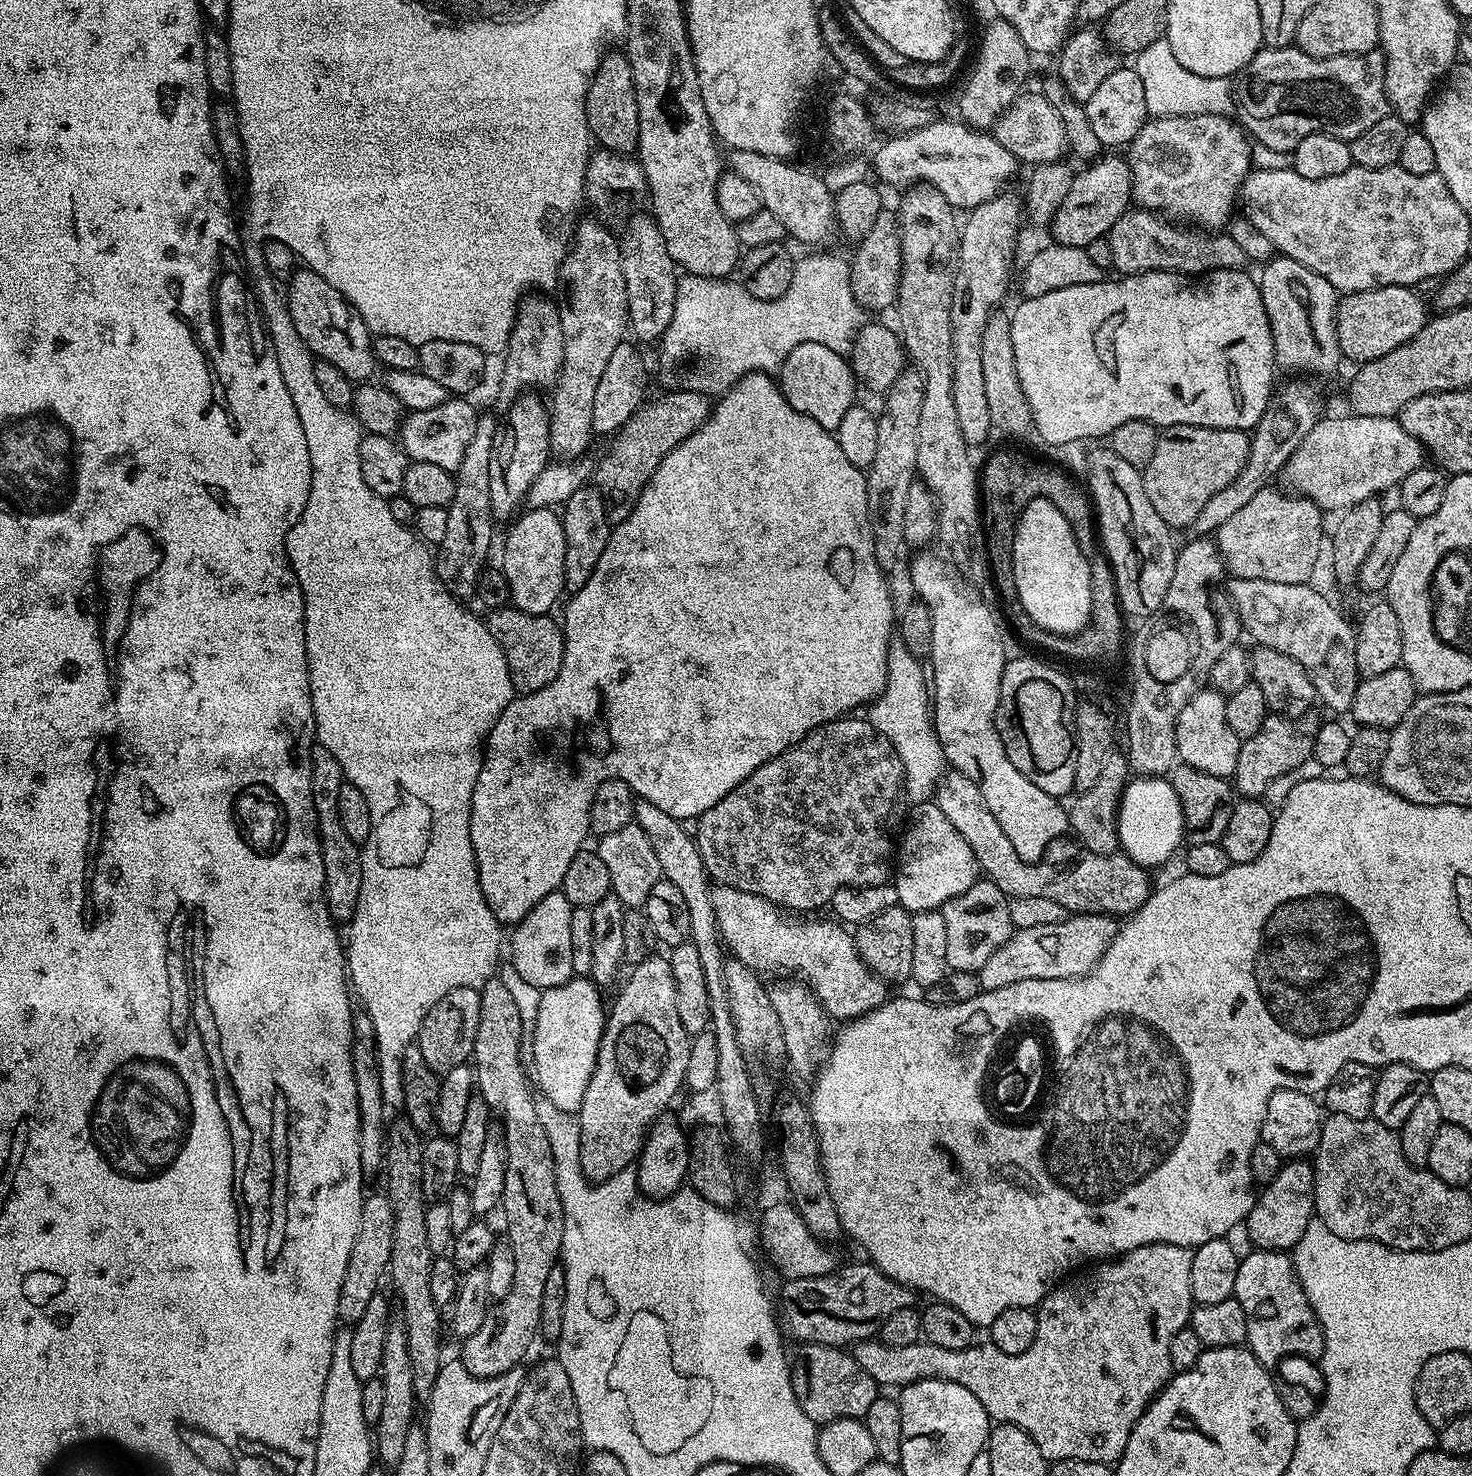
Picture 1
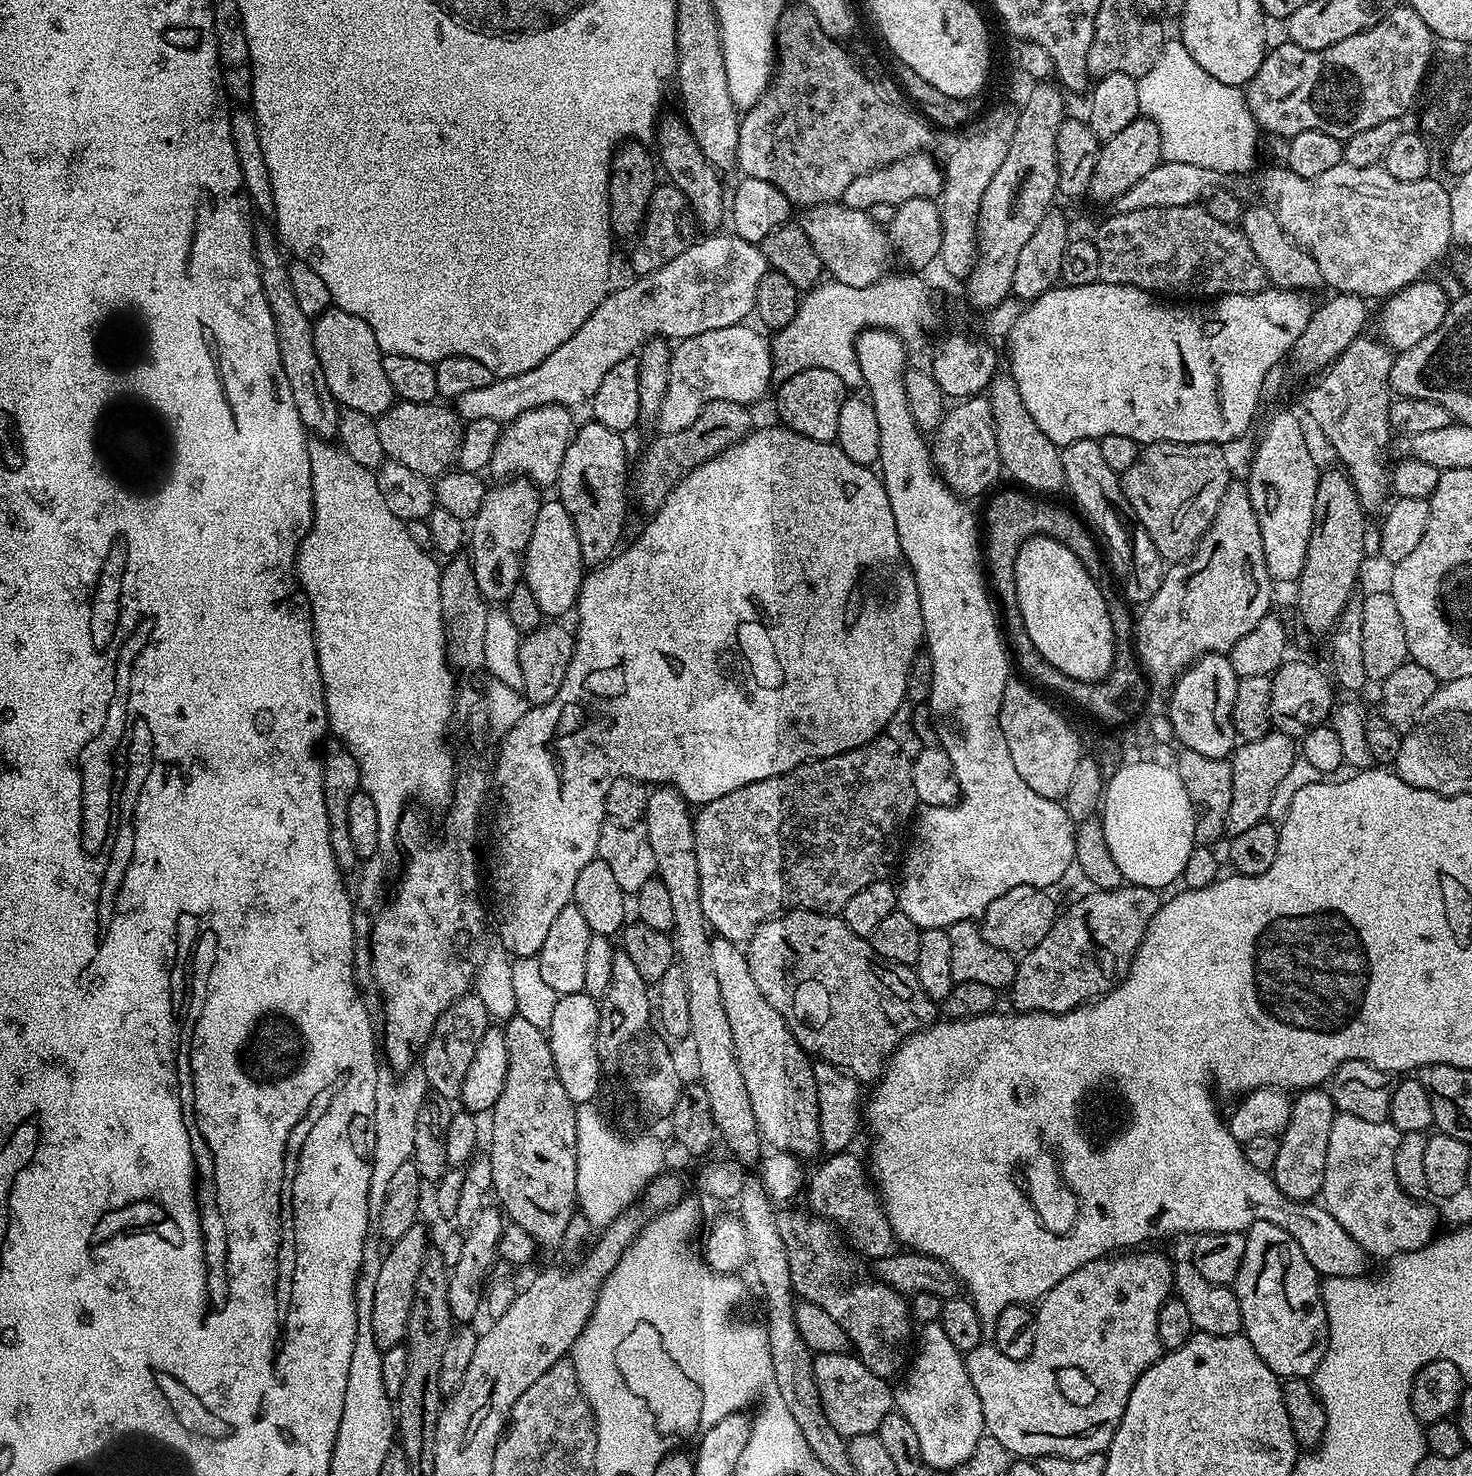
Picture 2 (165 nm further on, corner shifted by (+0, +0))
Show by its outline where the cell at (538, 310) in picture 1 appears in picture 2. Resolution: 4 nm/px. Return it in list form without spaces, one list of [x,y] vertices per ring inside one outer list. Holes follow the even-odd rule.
[[[547,404],[526,410],[503,425],[487,466],[487,471],[492,472],[493,481],[507,482],[513,478],[523,478],[537,486],[555,485],[560,479],[562,458],[574,435],[574,423],[568,412],[571,411],[563,404]]]

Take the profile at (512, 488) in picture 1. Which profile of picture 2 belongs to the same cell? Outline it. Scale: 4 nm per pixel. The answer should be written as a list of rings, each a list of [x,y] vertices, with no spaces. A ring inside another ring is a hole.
[[[523,478],[497,483],[489,487],[486,498],[482,502],[482,510],[478,510],[476,517],[470,521],[470,546],[472,542],[470,559],[474,578],[478,582],[478,590],[489,602],[507,602],[514,586],[522,582],[526,546],[530,542],[530,534],[534,534],[534,521],[538,518],[538,510],[542,503],[540,492],[541,489],[537,485]]]

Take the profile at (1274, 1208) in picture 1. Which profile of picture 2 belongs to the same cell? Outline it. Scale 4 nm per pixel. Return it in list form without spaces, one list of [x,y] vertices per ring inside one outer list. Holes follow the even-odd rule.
[[[1319,1087],[1309,1088],[1292,1100],[1292,1117],[1278,1139],[1278,1158],[1270,1173],[1282,1194],[1297,1202],[1312,1202],[1319,1197],[1322,1178],[1326,1174],[1326,1146],[1330,1146],[1330,1126],[1337,1110],[1331,1095]]]

